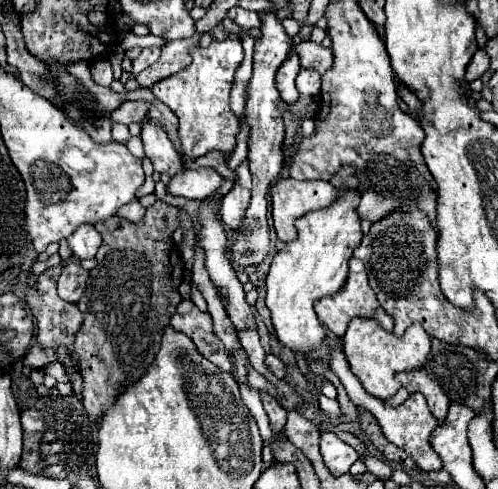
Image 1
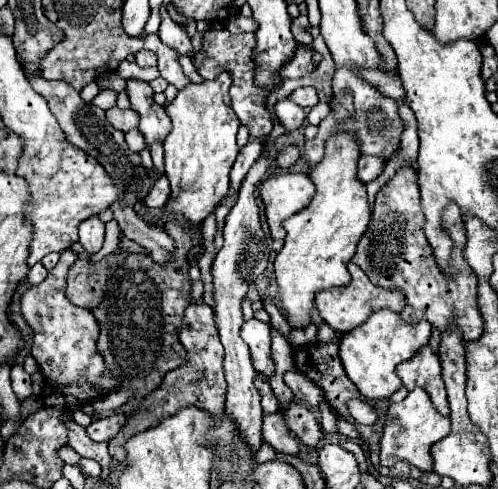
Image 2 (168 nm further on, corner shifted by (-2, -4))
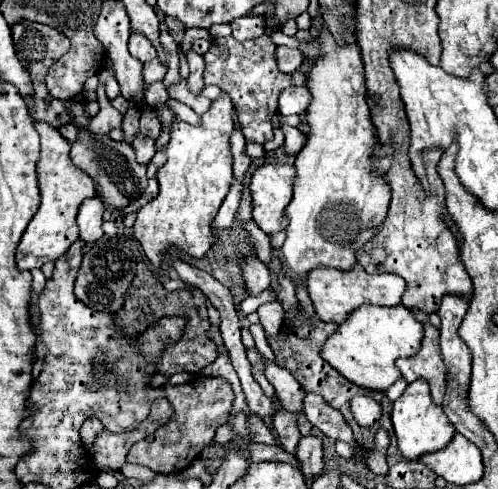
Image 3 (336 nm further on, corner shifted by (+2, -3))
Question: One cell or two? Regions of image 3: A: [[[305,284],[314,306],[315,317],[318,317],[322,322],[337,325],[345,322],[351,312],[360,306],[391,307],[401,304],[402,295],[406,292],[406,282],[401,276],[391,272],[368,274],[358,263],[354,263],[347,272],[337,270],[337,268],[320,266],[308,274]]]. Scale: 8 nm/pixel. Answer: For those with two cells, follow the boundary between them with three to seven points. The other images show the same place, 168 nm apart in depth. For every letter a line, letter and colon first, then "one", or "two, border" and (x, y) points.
A: one

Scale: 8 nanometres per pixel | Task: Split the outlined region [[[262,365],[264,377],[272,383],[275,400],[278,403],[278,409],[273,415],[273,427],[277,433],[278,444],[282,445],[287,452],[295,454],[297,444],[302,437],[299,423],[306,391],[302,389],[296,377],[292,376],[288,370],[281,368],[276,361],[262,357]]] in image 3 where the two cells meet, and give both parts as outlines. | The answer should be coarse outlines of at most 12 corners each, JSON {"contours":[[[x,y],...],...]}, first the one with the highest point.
{"contours":[[[262,357],[264,377],[275,400],[293,413],[303,413],[302,389],[291,372]],[[279,403],[273,415],[278,444],[295,454],[301,413]]]}

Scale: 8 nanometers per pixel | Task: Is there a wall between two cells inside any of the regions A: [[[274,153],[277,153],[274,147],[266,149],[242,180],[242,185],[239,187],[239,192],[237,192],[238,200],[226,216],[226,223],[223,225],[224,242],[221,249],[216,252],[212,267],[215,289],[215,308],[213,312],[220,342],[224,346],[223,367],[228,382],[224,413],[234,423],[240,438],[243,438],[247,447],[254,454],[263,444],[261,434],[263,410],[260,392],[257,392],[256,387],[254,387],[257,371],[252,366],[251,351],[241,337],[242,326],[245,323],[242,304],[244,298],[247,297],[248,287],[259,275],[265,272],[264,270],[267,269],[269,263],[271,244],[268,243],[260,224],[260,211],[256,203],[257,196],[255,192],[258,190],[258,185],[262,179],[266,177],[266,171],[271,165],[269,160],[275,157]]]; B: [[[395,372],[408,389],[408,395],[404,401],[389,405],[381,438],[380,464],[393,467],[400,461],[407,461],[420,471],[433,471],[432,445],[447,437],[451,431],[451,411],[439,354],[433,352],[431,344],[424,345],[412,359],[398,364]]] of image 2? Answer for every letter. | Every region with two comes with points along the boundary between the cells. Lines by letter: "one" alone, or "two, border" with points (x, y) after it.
A: one
B: two, border (408, 392), (416, 386), (420, 386), (427, 393), (433, 406), (441, 414), (448, 417)

